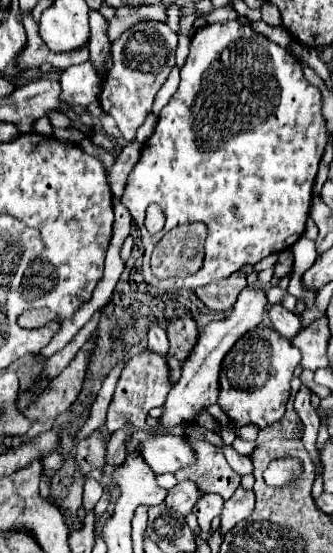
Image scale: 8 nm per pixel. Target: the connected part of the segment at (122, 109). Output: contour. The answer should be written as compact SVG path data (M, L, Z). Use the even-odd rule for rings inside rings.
M141 21L111 43L113 65L107 71L99 103L103 111L115 119L125 141L135 139L137 129L151 113L151 105L157 91L175 67L175 49L177 33L173 33L163 21Z

